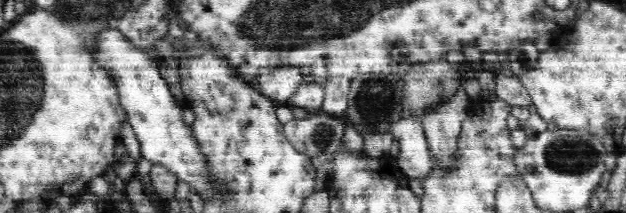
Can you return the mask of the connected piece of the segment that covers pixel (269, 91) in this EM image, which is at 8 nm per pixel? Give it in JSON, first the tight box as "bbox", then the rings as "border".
{"bbox":[258,66,303,105],"border":[[[263,66],[259,71],[258,89],[266,97],[272,97],[278,105],[289,105],[290,97],[303,83],[298,67]]]}

